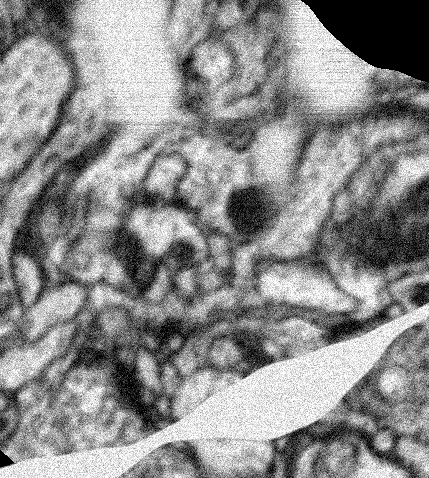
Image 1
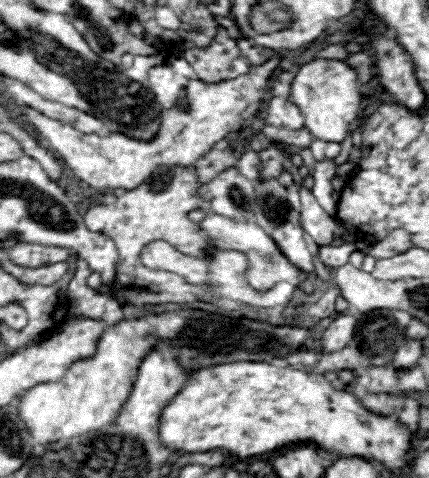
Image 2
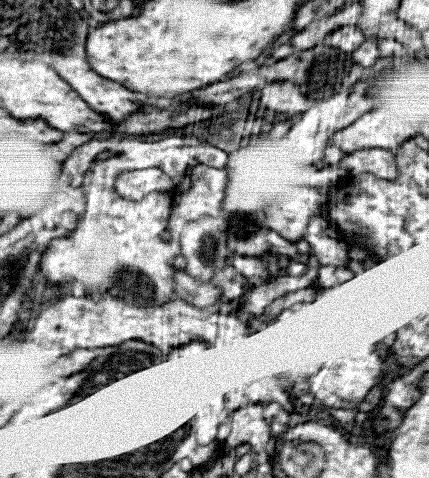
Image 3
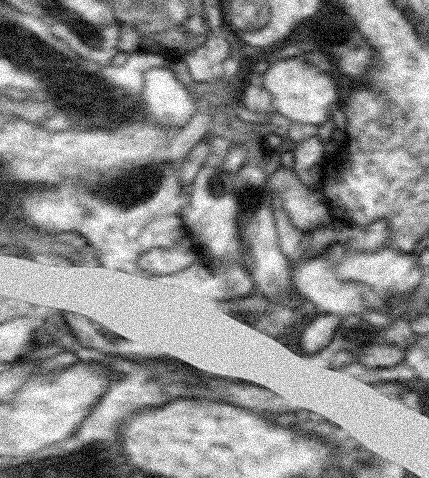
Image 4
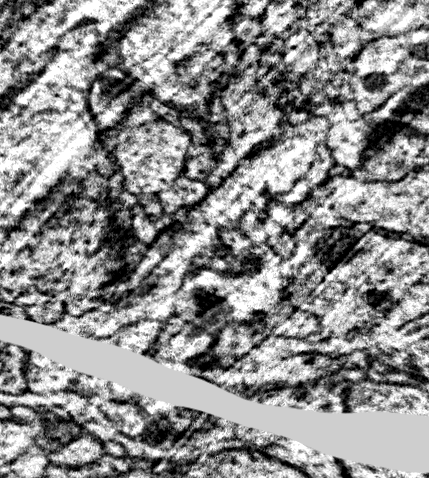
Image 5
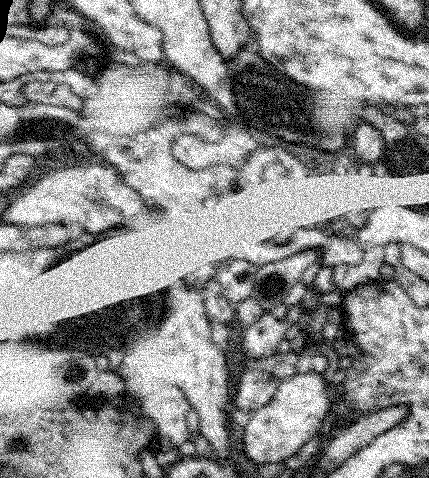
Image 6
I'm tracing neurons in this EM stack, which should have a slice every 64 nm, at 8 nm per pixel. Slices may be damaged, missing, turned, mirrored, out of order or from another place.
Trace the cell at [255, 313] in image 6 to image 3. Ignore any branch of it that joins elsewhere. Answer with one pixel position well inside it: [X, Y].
[230, 285]

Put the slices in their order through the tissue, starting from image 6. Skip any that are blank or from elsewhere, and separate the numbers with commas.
6, 2, 3, 4, 1, 5

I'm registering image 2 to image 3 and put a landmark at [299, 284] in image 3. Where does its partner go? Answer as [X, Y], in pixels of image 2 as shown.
[292, 147]

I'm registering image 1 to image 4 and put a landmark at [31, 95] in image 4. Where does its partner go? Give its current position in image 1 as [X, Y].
[375, 186]

